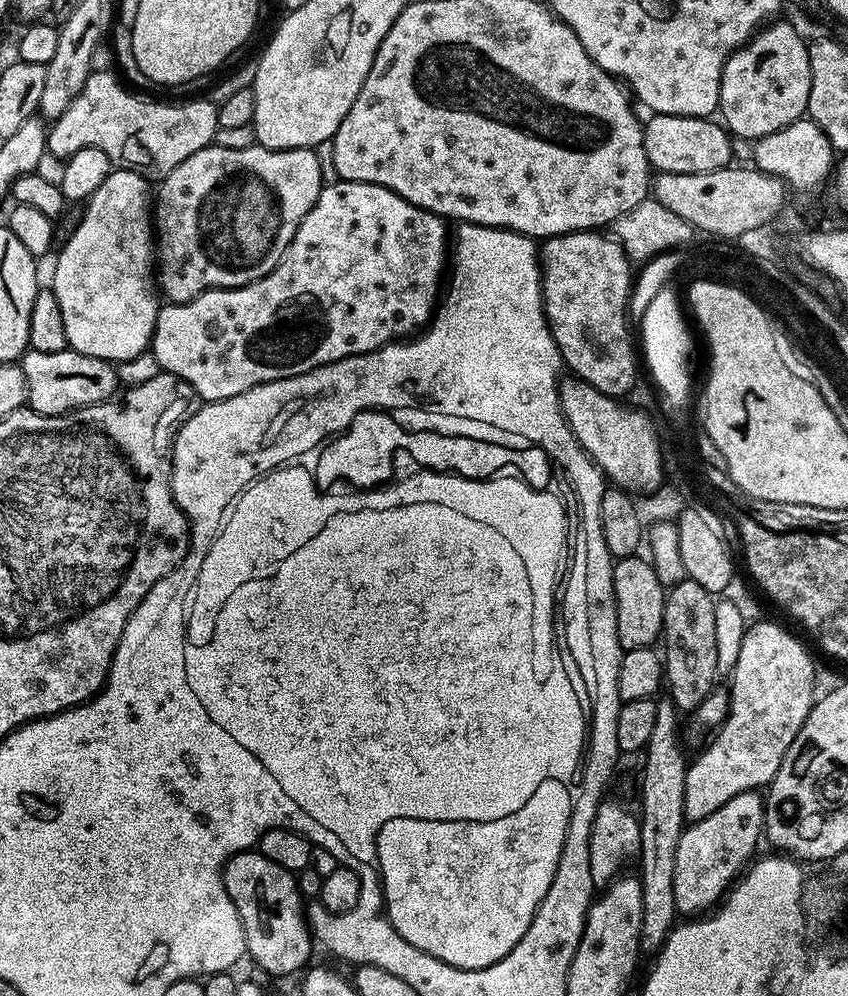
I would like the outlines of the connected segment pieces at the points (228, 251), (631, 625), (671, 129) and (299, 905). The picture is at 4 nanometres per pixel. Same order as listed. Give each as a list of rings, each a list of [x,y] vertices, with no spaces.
[[[215,142],[208,147],[198,150],[198,154],[190,154],[186,162],[174,166],[170,174],[159,181],[160,192],[154,196],[154,236],[158,241],[158,288],[167,299],[174,304],[184,304],[193,300],[211,288],[241,288],[274,270],[278,262],[286,254],[302,218],[314,206],[321,188],[326,183],[324,172],[320,169],[317,153],[310,148],[263,148],[260,144],[250,146],[246,150],[230,150],[226,146],[218,146]]]
[[[640,554],[622,556],[612,566],[618,642],[624,652],[653,647],[661,639],[664,630],[666,588],[658,580],[653,561],[648,558],[643,560],[642,557],[643,555]]]
[[[652,114],[649,120],[643,121],[644,149],[649,165],[656,172],[669,172],[670,174],[698,174],[715,168],[726,168],[733,163],[732,143],[733,137],[726,131],[723,123],[703,116],[671,116],[670,114]]]
[[[259,850],[235,852],[224,864],[224,885],[226,886],[224,895],[230,898],[232,907],[244,927],[244,946],[247,955],[249,957],[252,955],[250,960],[253,965],[262,967],[273,978],[288,976],[296,971],[299,973],[312,960],[310,958],[314,937],[311,928],[308,927],[306,904],[300,901],[300,888],[296,885],[296,880],[297,877],[293,873],[278,866],[278,862],[270,862],[270,858],[266,858]]]

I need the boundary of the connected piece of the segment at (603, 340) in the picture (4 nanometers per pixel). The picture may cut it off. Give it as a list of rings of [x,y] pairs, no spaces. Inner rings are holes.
[[[593,230],[549,236],[543,241],[538,255],[544,286],[544,314],[548,318],[548,329],[560,351],[561,361],[567,367],[569,364],[579,379],[602,390],[602,394],[624,398],[636,384],[636,354],[638,358],[637,345],[636,348],[632,345],[632,332],[628,329],[629,295],[634,283],[634,272],[628,269],[628,253],[619,240]]]

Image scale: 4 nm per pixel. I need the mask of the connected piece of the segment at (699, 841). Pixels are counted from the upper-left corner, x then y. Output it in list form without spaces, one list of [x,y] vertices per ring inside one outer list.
[[[759,791],[738,794],[730,798],[726,806],[718,806],[714,814],[689,823],[678,838],[678,854],[674,854],[674,902],[677,913],[681,917],[692,918],[719,905],[737,877],[757,855],[756,847],[760,840],[762,844],[763,836],[764,796]]]

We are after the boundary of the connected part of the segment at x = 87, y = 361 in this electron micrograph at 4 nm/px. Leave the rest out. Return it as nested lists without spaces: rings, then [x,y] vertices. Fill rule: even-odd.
[[[65,350],[54,354],[27,351],[22,357],[22,367],[28,387],[27,407],[38,414],[61,416],[64,412],[75,412],[91,404],[101,404],[117,395],[118,377],[109,361],[99,360],[81,352]]]

